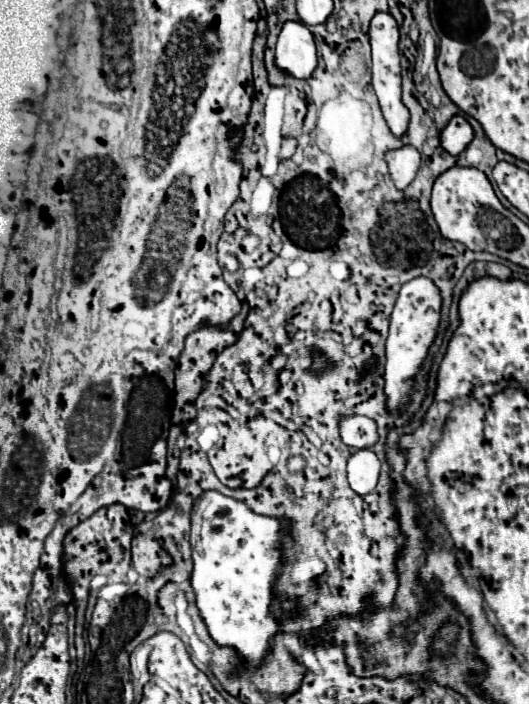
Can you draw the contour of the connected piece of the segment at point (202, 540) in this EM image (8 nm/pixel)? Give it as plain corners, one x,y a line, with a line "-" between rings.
204,491
194,501
190,521
190,545
194,561
190,582
196,593
196,605
212,639
222,647
234,647
242,657
240,667
250,671
262,661
262,657
268,653
268,641
280,631
278,621
274,621
268,613
268,607
272,601
272,583
280,571
280,549
276,541
284,533
284,525
280,519
252,513
244,503
218,491

